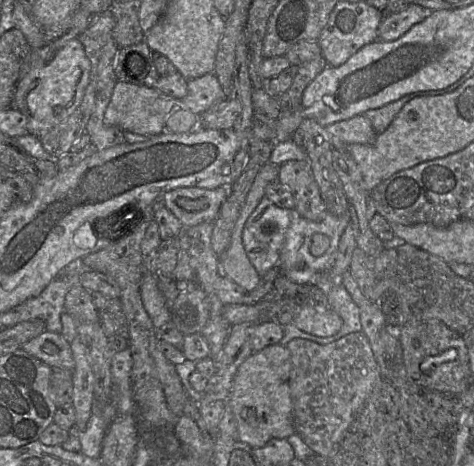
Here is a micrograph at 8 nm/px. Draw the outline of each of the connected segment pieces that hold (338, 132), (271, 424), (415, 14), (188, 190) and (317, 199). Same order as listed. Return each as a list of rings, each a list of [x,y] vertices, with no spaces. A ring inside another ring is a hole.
[[[356,115],[324,128],[331,138],[334,149],[344,149],[348,144],[371,144],[378,134],[363,115]]]
[[[274,344],[254,352],[239,367],[226,404],[237,421],[239,441],[251,448],[295,434],[294,408],[290,394],[291,353],[286,345]]]
[[[415,4],[395,14],[385,14],[378,28],[378,40],[394,41],[404,35],[412,26],[424,21],[428,10]]]
[[[182,187],[166,192],[161,204],[188,228],[203,222],[214,222],[228,196],[228,187]]]
[[[290,160],[281,164],[277,181],[291,191],[295,199],[294,210],[305,219],[320,222],[329,214],[309,161]]]

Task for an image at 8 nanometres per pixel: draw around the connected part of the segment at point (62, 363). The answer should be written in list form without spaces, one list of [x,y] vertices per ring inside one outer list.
[[[45,331],[25,343],[22,349],[52,369],[64,369],[72,372],[75,369],[70,342],[61,333]]]

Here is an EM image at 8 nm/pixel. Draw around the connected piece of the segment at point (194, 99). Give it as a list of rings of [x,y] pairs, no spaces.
[[[213,73],[188,80],[188,93],[180,100],[180,107],[196,114],[203,114],[219,101],[226,100],[226,94]]]

